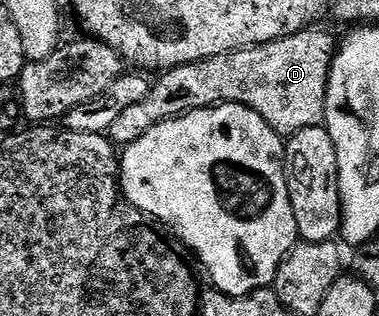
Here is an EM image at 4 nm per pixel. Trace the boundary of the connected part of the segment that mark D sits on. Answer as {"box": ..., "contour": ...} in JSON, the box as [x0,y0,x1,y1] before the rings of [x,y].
{"box":[106,29,338,145],"contour":[[[324,29],[299,31],[290,37],[165,70],[161,79],[152,83],[150,93],[138,105],[125,109],[106,134],[113,143],[127,145],[162,121],[220,103],[241,103],[254,109],[281,137],[291,137],[307,127],[319,127],[324,122],[328,74],[338,46],[335,38],[332,40],[320,30]]]}

